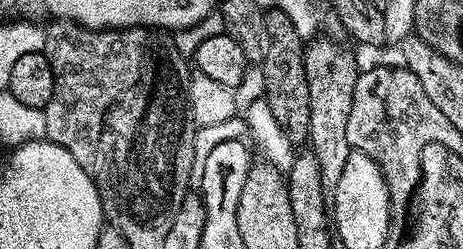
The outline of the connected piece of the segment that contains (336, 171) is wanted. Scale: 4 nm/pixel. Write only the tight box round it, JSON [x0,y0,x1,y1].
[304,37,360,185]

